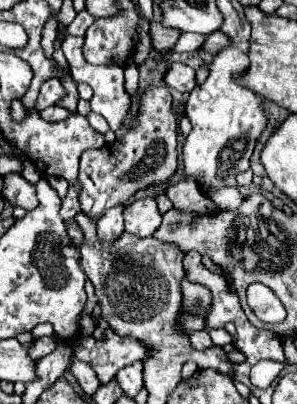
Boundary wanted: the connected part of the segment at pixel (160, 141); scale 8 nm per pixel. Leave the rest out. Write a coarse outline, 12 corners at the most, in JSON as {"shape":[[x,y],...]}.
{"shape":[[150,85],[122,137],[82,153],[82,213],[96,223],[178,165],[168,87]]}

